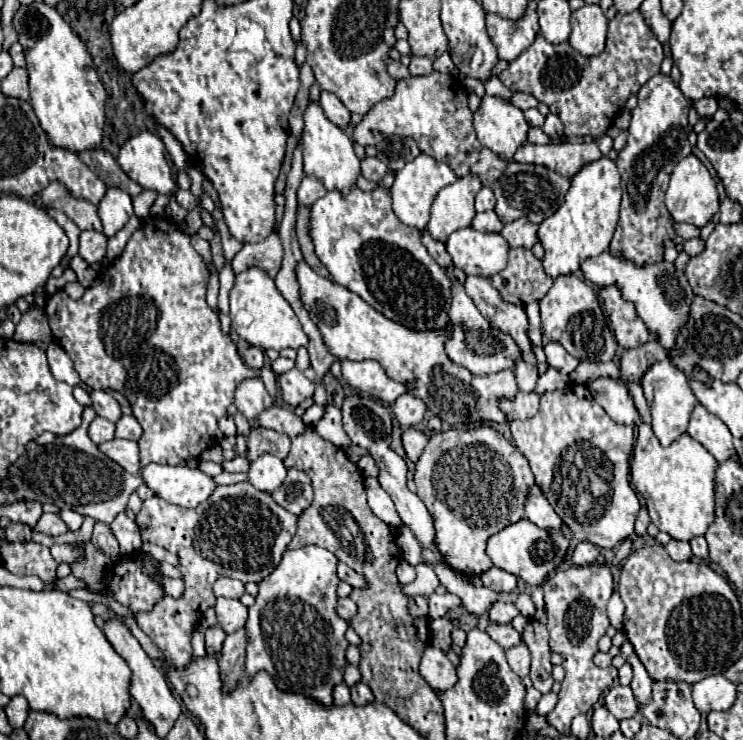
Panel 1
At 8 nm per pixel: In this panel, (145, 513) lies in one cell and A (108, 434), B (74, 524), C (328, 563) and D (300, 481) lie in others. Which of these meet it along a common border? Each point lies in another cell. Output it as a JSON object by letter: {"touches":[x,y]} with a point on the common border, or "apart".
{"A":"apart","B":"apart","C":{"touches":[275,567]},"D":{"touches":[282,506]}}

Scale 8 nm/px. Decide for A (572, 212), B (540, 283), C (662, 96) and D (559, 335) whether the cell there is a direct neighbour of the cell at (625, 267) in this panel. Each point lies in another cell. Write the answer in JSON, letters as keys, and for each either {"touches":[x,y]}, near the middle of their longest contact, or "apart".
{"A":{"touches":[590,258]},"B":"apart","C":{"touches":[633,260]},"D":{"touches":[587,281]}}

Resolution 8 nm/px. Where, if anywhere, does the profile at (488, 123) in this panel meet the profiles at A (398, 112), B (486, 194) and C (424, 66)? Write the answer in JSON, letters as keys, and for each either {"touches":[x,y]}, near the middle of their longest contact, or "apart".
{"A":{"touches":[483,144]},"B":"apart","C":"apart"}

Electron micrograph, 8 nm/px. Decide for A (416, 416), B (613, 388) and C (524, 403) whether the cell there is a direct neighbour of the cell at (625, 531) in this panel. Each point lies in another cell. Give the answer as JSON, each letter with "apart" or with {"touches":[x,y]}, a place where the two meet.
{"A":"apart","B":{"touches":[607,413]},"C":{"touches":[532,416]}}

